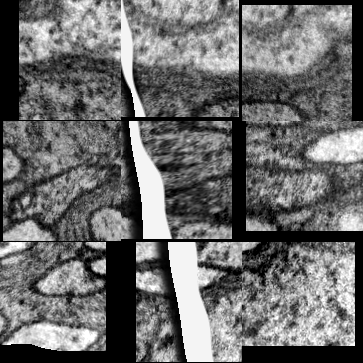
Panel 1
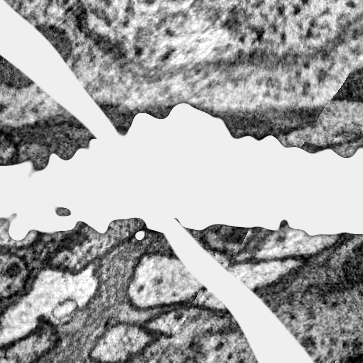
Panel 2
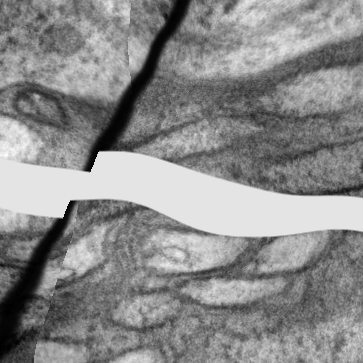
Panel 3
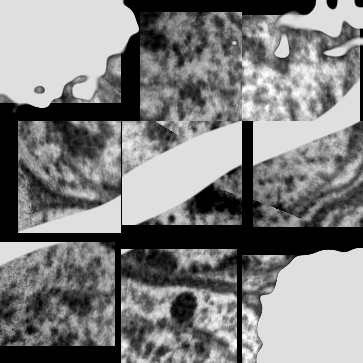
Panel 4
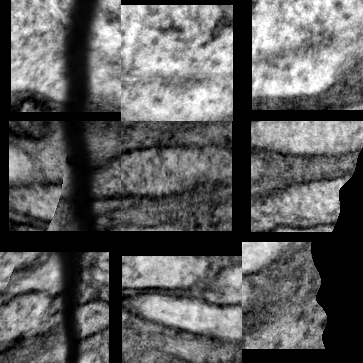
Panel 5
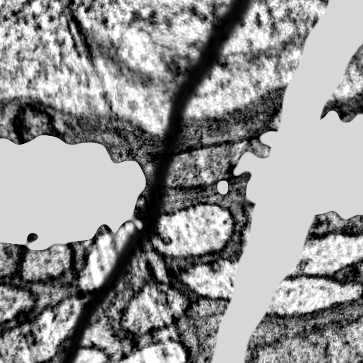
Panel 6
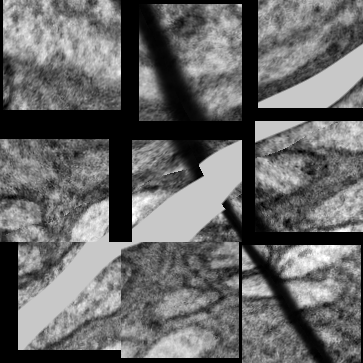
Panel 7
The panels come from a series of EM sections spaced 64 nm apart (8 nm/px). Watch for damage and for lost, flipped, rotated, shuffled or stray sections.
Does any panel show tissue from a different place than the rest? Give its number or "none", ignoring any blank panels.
4

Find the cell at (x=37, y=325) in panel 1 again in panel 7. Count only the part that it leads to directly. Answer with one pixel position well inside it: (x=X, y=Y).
(x=180, y=347)

